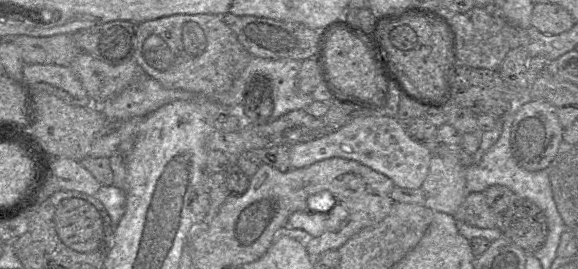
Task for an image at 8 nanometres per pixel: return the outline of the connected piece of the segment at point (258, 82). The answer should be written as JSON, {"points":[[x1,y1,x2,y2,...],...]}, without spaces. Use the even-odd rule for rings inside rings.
{"points":[[255,75,250,81,244,100,243,112,246,120,255,124,267,123,273,111,272,89,263,75]]}

